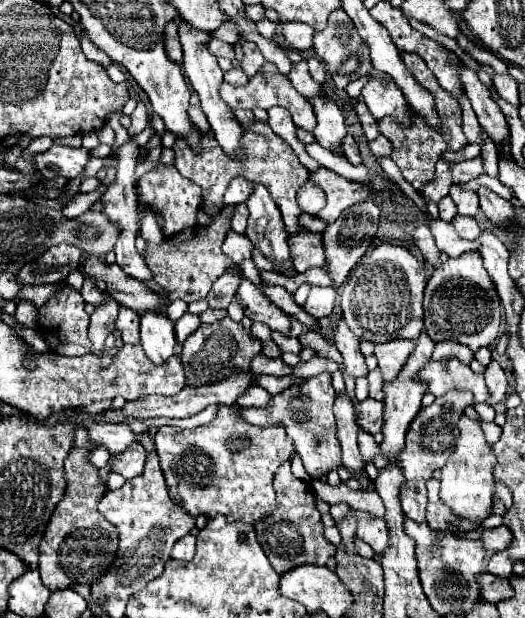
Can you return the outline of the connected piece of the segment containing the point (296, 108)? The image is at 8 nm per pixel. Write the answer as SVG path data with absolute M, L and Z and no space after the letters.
M265 62L263 64L263 72L255 74L247 86L243 88L235 88L235 86L221 86L219 88L219 94L221 98L229 104L229 108L247 108L247 110L253 110L253 108L263 108L263 110L269 110L271 106L283 106L291 112L291 118L293 122L297 124L297 128L303 128L303 130L309 130L313 132L315 128L315 112L311 108L311 104L299 94L295 92L293 84L287 80L287 76L283 76L275 64L271 62Z

